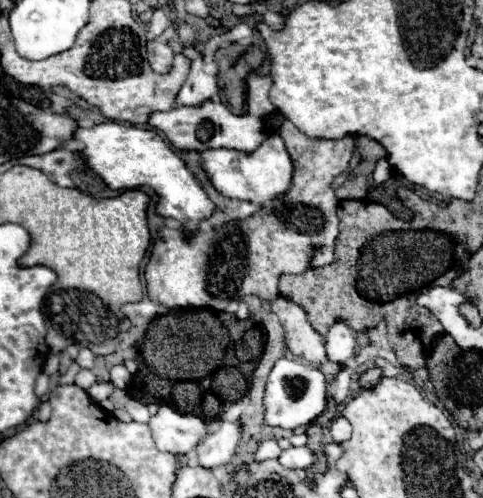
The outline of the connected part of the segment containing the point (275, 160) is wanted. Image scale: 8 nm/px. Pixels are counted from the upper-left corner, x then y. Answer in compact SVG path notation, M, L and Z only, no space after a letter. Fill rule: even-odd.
M271 134L255 152L219 148L219 150L205 150L201 156L205 158L203 168L211 178L213 186L227 198L265 204L269 200L275 200L279 194L285 194L293 180L293 160L279 134Z

